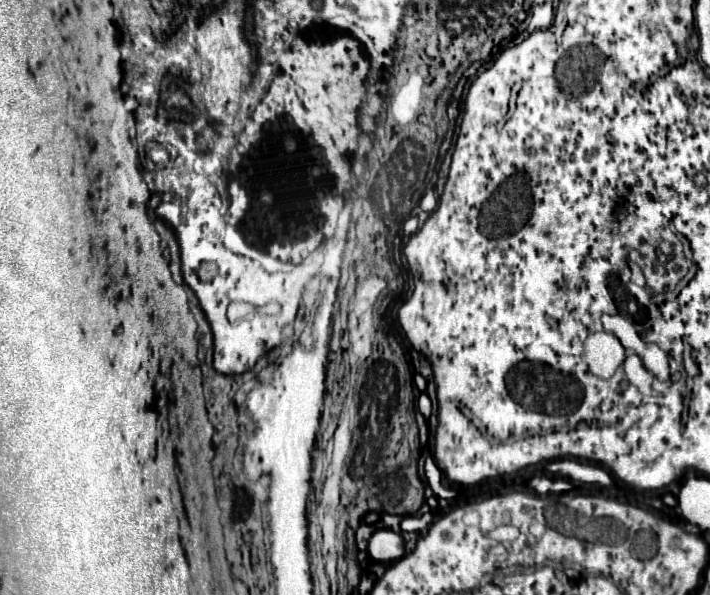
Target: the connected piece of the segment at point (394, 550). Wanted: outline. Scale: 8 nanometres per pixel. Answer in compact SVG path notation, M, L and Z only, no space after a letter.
M390 529L376 531L368 541L368 553L378 563L390 563L404 557L404 541Z

